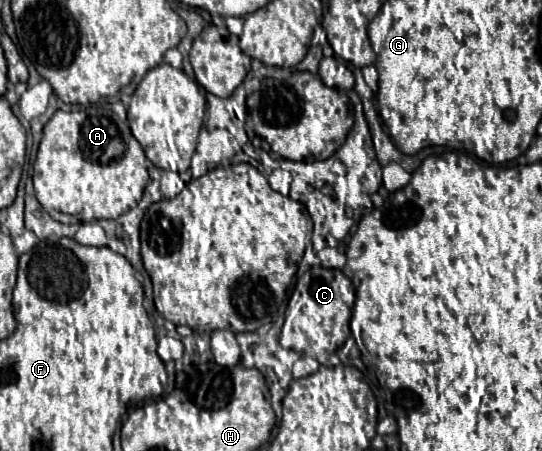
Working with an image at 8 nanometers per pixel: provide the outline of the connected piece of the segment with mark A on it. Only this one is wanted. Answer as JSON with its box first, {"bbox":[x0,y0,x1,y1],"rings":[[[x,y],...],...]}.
{"bbox":[34,105,150,224],"rings":[[[94,105],[70,113],[56,111],[44,127],[34,161],[36,199],[44,211],[63,224],[116,219],[142,199],[150,179],[142,165],[144,159],[142,145],[114,111]]]}

